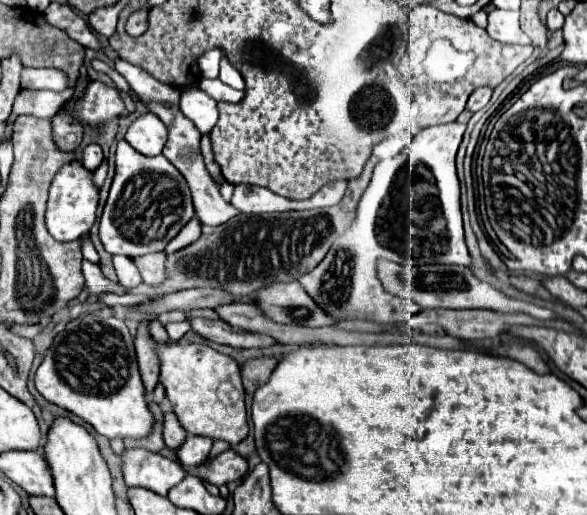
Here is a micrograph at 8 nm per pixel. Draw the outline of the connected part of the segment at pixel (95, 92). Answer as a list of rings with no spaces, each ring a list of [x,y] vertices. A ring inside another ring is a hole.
[[[90,82],[86,88],[86,94],[76,104],[74,100],[68,100],[64,110],[72,112],[80,122],[90,126],[96,126],[110,118],[126,114],[126,108],[118,90],[108,88],[102,82]]]

